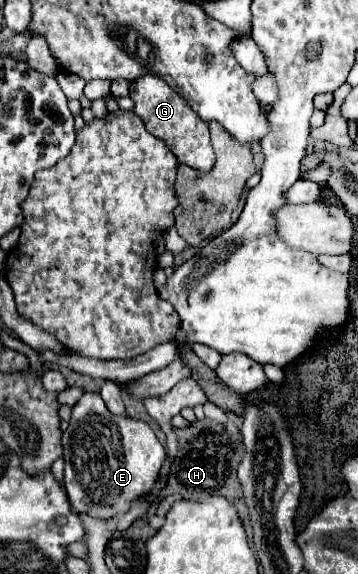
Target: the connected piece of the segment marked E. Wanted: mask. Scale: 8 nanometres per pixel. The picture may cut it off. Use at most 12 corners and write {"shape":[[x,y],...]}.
{"shape":[[97,392],[63,432],[73,510],[107,520],[151,492],[165,448]]}

